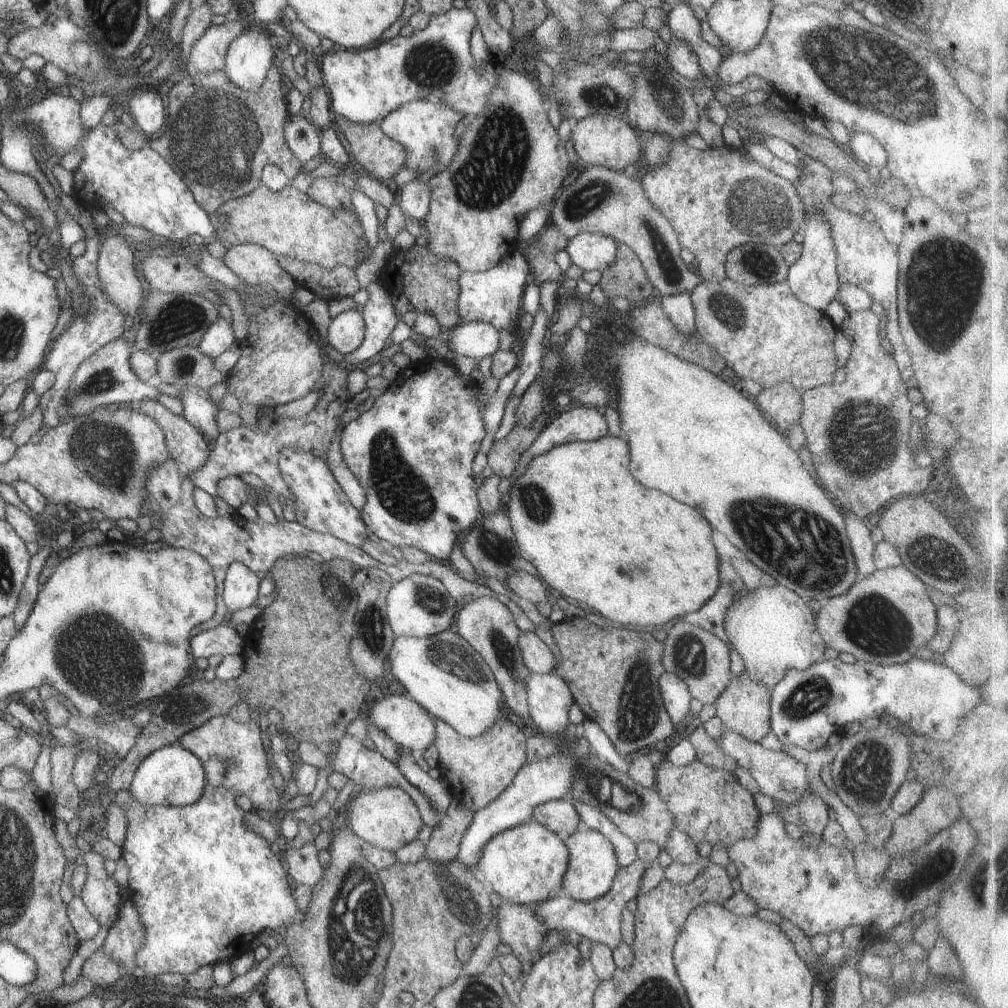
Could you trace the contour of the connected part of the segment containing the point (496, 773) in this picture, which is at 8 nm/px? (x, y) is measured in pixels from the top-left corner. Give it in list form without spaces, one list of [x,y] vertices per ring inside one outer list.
[[[508,716],[502,717],[483,735],[474,738],[463,737],[447,722],[434,719],[434,746],[439,752],[438,767],[442,769],[442,778],[449,783],[458,782],[462,787],[462,802],[476,812],[483,806],[496,800],[512,784],[516,773],[527,763],[525,751],[527,736]]]

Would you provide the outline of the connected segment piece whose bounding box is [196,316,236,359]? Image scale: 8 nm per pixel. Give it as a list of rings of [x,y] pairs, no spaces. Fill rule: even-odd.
[[[218,317],[202,335],[200,344],[196,347],[202,354],[215,359],[228,350],[236,340],[232,325],[223,317]]]

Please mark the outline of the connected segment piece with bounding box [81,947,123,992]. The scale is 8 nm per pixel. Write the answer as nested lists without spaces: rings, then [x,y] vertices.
[[[101,947],[84,963],[81,976],[89,979],[101,992],[108,988],[113,989],[114,982],[121,977],[122,973],[119,964],[108,958]]]

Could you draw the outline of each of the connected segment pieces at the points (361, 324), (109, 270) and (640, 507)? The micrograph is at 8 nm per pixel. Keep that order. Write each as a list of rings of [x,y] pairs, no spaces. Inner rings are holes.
[[[358,309],[338,314],[327,328],[327,344],[338,357],[354,352],[364,339],[365,320]]]
[[[119,235],[105,238],[99,248],[97,271],[107,297],[123,312],[140,319],[138,306],[142,304],[142,282],[136,276],[134,252],[128,240]]]
[[[606,435],[595,441],[576,441],[573,443],[564,443],[552,447],[549,451],[531,458],[525,471],[520,473],[511,484],[508,493],[508,503],[503,506],[506,516],[510,521],[512,532],[522,558],[525,558],[550,588],[560,592],[562,597],[576,600],[580,604],[586,604],[588,608],[596,610],[598,615],[605,619],[610,618],[618,624],[632,624],[632,626],[652,626],[652,624],[670,625],[683,618],[688,613],[696,612],[709,598],[712,598],[720,583],[720,574],[718,573],[719,556],[714,548],[714,542],[710,538],[710,526],[708,522],[696,512],[694,508],[680,504],[672,500],[670,496],[650,490],[642,486],[640,482],[634,480],[634,476],[628,472],[628,444],[621,437]]]

